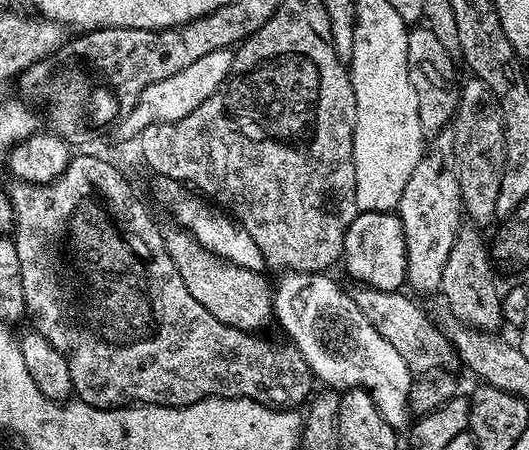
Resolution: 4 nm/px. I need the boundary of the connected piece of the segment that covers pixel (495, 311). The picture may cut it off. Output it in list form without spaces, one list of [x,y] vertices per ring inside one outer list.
[[[466,224],[459,229],[452,244],[452,252],[448,252],[448,264],[444,264],[444,276],[440,294],[446,297],[446,306],[450,314],[461,325],[470,326],[473,330],[487,332],[501,331],[504,326],[502,314],[502,297],[500,289],[494,283],[491,247],[487,239],[482,239],[481,229]]]

